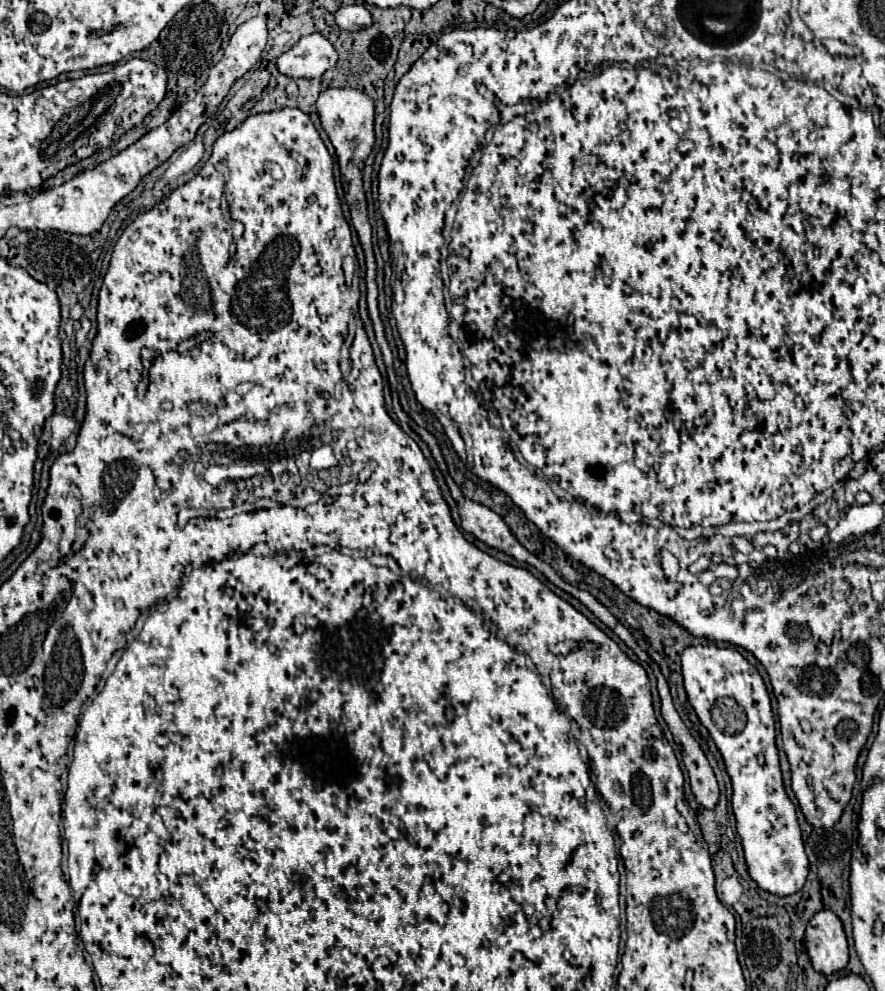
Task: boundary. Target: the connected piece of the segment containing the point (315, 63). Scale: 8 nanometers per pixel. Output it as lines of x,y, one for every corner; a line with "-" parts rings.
313,33
301,37
295,47
285,51
277,59
277,69
291,79
313,79
321,77
335,63
337,51
333,45
321,33

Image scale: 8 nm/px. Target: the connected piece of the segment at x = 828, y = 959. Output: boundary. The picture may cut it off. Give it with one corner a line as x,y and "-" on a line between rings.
823,909
807,923
805,949
813,969
823,975
831,975
847,967
847,937
839,917
833,911

